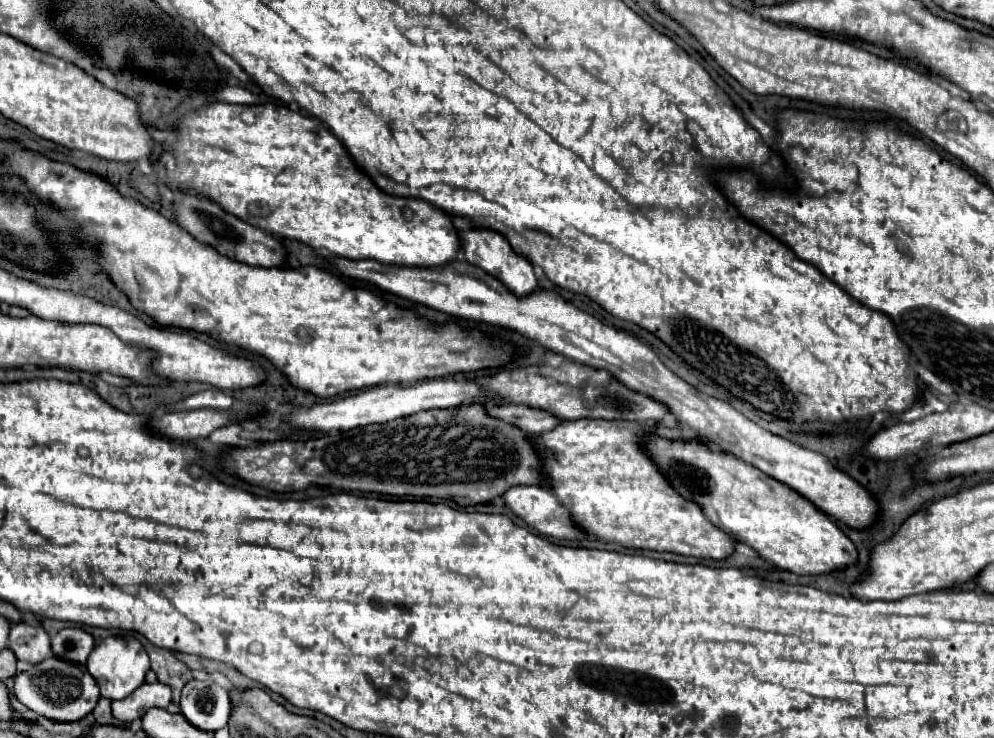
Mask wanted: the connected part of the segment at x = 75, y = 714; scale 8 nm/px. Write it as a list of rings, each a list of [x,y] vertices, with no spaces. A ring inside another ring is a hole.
[[[46,658],[46,662],[40,662],[38,666],[30,666],[24,672],[18,672],[14,690],[16,698],[26,704],[30,710],[60,722],[74,722],[84,718],[88,712],[94,710],[100,690],[94,678],[90,678],[90,672],[82,664],[72,664],[60,658]]]

